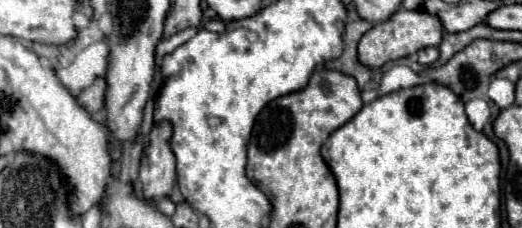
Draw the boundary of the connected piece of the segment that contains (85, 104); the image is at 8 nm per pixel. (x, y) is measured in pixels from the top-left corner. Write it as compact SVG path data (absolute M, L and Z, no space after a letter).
M97 77L93 81L93 85L89 85L87 89L81 91L81 95L77 97L79 105L83 109L87 109L91 115L95 113L101 113L103 107L105 107L105 79L103 77Z

